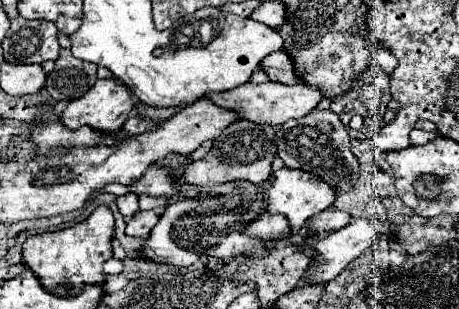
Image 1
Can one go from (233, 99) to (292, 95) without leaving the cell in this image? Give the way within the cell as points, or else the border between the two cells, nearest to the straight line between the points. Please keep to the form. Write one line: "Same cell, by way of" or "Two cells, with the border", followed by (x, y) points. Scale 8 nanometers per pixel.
Same cell, by way of (267, 90)

